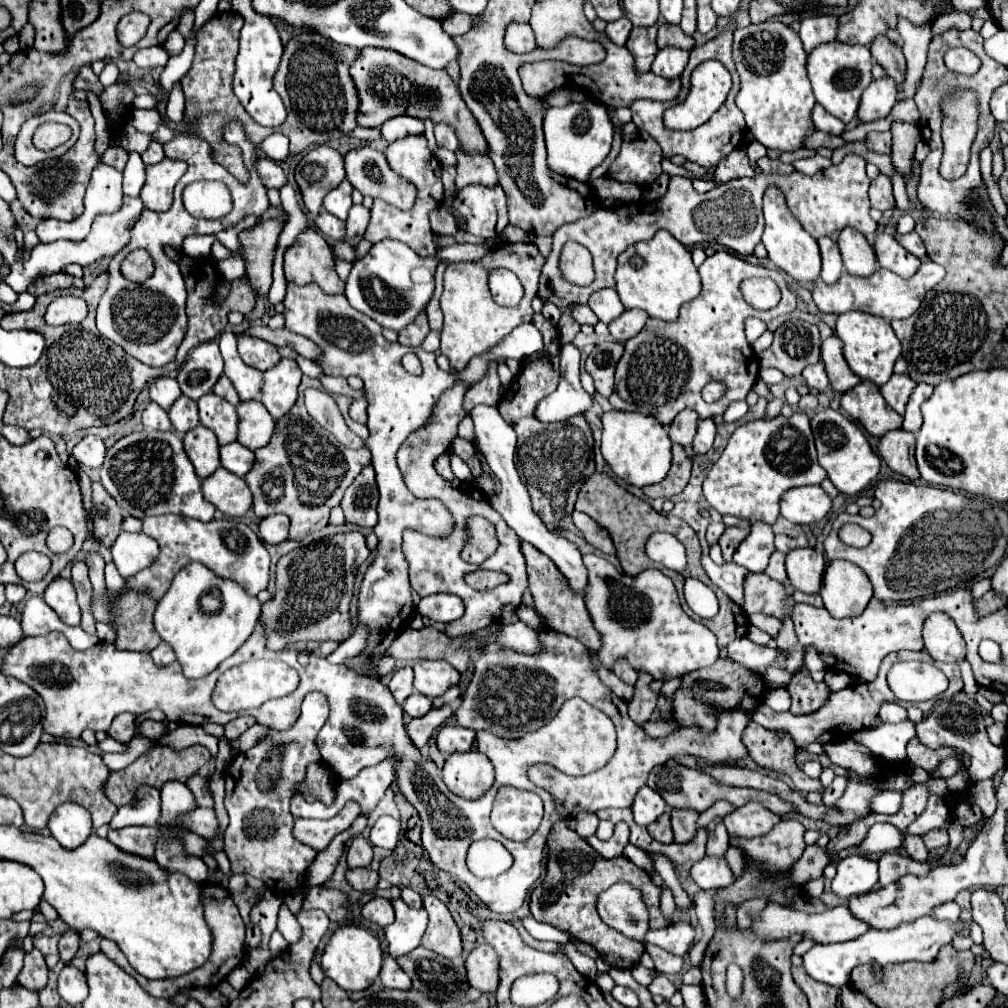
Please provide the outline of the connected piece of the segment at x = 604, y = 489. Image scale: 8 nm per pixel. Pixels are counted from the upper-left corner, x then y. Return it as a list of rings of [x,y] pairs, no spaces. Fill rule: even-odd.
[[[594,473],[594,475],[590,475],[590,477],[582,483],[582,487],[580,487],[580,491],[578,491],[578,499],[576,499],[574,509],[590,515],[600,527],[604,527],[604,529],[610,533],[610,537],[612,537],[612,541],[614,541],[614,547],[616,547],[616,557],[620,559],[620,565],[622,565],[622,569],[624,569],[626,575],[638,575],[640,571],[644,571],[644,569],[648,569],[648,567],[660,567],[664,573],[668,573],[668,575],[672,577],[672,581],[674,581],[680,597],[682,597],[682,585],[684,585],[684,579],[686,579],[686,577],[696,577],[696,579],[700,579],[702,583],[710,585],[710,579],[706,577],[706,573],[704,573],[704,569],[702,569],[702,565],[700,565],[702,553],[700,553],[700,543],[698,543],[698,537],[696,537],[694,529],[692,529],[688,523],[684,523],[682,519],[678,519],[678,517],[666,517],[666,515],[660,515],[660,513],[656,513],[656,511],[650,513],[650,505],[648,505],[646,501],[642,501],[642,499],[634,497],[632,493],[628,493],[626,489],[622,489],[622,487],[620,487],[612,477],[608,477],[606,473]],[[656,531],[672,533],[672,535],[676,535],[676,537],[684,543],[686,553],[688,553],[688,567],[686,567],[686,571],[684,571],[682,575],[680,575],[680,573],[674,573],[674,571],[668,571],[668,569],[664,569],[662,565],[656,565],[654,561],[650,561],[650,559],[646,557],[646,553],[644,553],[644,543],[646,543],[646,539],[648,539],[652,533],[656,533]]]

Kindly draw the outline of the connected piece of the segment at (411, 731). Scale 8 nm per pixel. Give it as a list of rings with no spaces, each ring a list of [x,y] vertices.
[[[442,705],[438,709],[430,709],[430,713],[426,713],[424,717],[418,717],[418,719],[412,719],[408,725],[406,725],[406,733],[410,737],[410,741],[414,743],[416,749],[422,749],[428,745],[428,739],[432,737],[434,729],[442,727],[446,723],[446,719],[450,717],[450,705]]]

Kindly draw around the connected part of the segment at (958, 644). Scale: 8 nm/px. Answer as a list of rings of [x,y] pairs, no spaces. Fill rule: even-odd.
[[[942,611],[930,613],[922,631],[926,651],[942,663],[958,663],[964,659],[966,647],[956,623]]]

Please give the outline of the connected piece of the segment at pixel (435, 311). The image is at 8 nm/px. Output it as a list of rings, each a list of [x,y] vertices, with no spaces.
[[[440,261],[436,267],[436,289],[434,295],[426,307],[428,313],[428,321],[430,321],[430,329],[442,329],[442,311],[440,311],[440,295],[442,295],[442,273],[448,267],[448,261]]]

